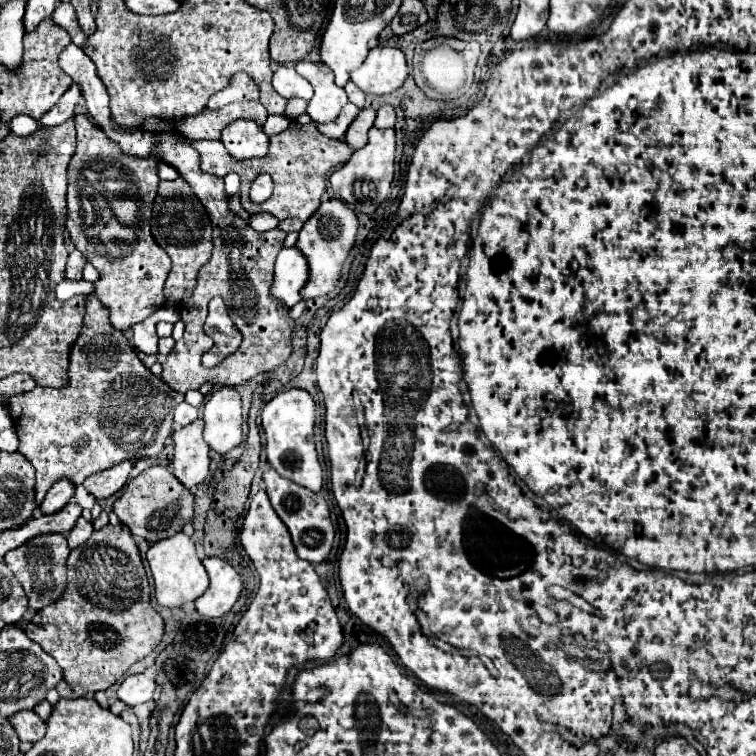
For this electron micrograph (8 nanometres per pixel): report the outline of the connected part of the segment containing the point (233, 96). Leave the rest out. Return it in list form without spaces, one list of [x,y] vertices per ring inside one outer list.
[[[238,72],[230,78],[230,82],[224,90],[210,96],[208,108],[216,110],[230,102],[246,102],[246,100],[258,100],[258,86],[244,72]]]

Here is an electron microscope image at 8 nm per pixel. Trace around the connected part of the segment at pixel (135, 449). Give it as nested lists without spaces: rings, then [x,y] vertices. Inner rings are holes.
[[[94,294],[86,296],[86,314],[78,340],[70,352],[68,384],[64,388],[44,388],[36,386],[30,392],[22,392],[8,398],[6,406],[14,420],[16,434],[20,438],[20,448],[24,458],[28,458],[36,470],[36,503],[33,517],[42,515],[39,505],[56,480],[70,480],[80,486],[90,474],[102,472],[124,460],[138,460],[146,456],[158,456],[172,436],[172,416],[174,408],[184,400],[184,394],[170,390],[170,386],[156,378],[136,356],[134,346],[126,336],[114,330],[108,322],[108,310],[98,302]]]

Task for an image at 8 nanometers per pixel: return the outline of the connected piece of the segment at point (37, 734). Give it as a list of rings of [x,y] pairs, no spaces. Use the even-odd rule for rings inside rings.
[[[22,710],[10,716],[10,722],[16,728],[20,740],[24,742],[38,742],[46,734],[46,722],[32,710]]]

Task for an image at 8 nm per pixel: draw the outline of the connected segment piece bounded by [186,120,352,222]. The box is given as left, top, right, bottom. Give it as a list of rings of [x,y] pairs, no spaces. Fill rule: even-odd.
[[[296,120],[290,122],[290,128],[286,132],[270,138],[268,156],[258,158],[258,160],[256,158],[254,160],[236,160],[234,156],[228,154],[228,150],[222,146],[222,142],[216,142],[216,140],[194,140],[194,142],[186,140],[186,142],[198,150],[200,166],[208,174],[224,178],[228,172],[236,172],[240,176],[240,204],[248,214],[268,212],[268,214],[276,216],[278,220],[296,216],[302,222],[306,222],[316,212],[316,208],[322,204],[322,194],[326,190],[326,180],[328,180],[330,172],[336,166],[342,166],[352,154],[352,148],[344,140],[326,138],[316,130],[316,126],[312,122],[302,126]],[[262,172],[270,174],[274,189],[264,204],[254,204],[248,198],[248,190],[250,190],[252,180]]]

